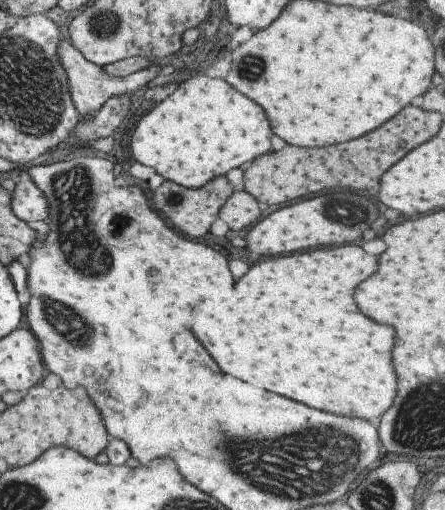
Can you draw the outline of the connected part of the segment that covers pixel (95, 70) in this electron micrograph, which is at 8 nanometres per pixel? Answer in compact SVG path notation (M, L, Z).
M60 37L60 42L57 43L57 56L66 74L72 105L80 116L90 114L92 117L109 97L123 93L134 94L138 90L142 90L151 79L158 75L161 68L158 64L152 62L127 76L119 78L109 76L102 71L101 66L88 61L68 39L62 37Z

